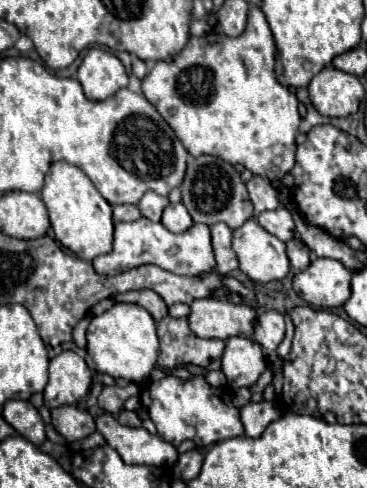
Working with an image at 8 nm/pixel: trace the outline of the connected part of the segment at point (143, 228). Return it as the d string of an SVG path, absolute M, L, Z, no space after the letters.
M138 218L134 222L118 222L114 226L114 248L112 252L98 256L92 260L96 272L114 276L124 270L136 268L140 264L156 264L174 274L202 274L216 266L212 244L210 244L210 228L206 224L194 224L186 232L174 234L164 228L160 222L152 222L148 218Z

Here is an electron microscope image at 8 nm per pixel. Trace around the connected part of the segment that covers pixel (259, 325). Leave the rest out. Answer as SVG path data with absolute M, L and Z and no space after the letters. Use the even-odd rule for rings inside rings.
M268 310L268 312L262 312L256 316L254 320L254 340L274 352L278 348L278 344L284 340L284 334L286 334L286 322L284 322L284 316L276 310Z

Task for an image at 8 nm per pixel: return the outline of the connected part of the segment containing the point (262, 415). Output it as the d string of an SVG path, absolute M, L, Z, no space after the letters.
M250 402L240 410L244 432L246 436L252 436L252 438L258 438L264 432L266 424L274 422L278 416L280 416L280 410L272 402L258 402L258 404Z

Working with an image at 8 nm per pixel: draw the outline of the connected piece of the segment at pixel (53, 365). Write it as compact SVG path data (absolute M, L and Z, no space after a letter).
M66 350L50 360L50 380L44 390L44 404L50 408L76 404L90 392L92 370L72 350Z

